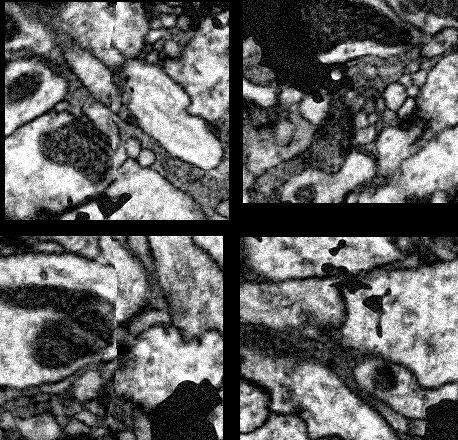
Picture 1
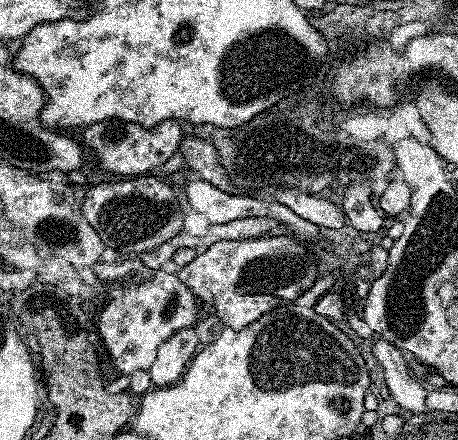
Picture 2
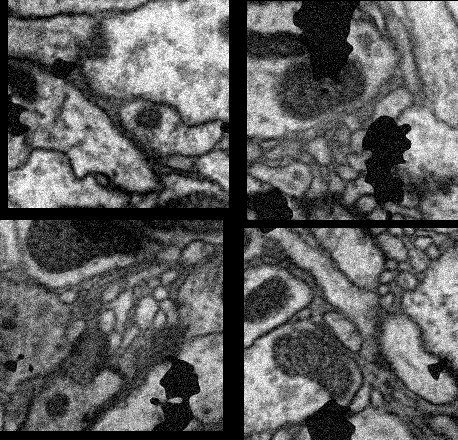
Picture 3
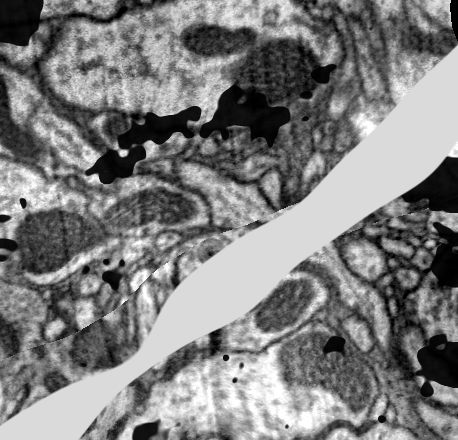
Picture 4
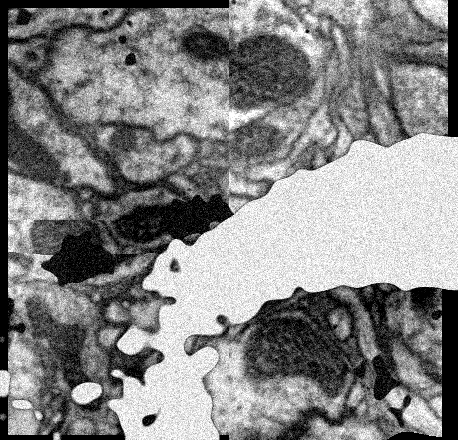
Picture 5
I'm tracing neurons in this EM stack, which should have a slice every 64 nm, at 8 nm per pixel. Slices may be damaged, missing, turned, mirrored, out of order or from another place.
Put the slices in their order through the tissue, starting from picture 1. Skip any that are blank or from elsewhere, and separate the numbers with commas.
1, 3, 4, 5, 2

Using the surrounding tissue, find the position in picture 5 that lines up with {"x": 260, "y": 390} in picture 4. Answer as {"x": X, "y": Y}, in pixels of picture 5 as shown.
{"x": 237, "y": 381}

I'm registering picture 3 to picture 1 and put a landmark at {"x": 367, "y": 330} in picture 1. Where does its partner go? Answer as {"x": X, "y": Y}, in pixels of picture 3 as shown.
{"x": 133, "y": 66}

